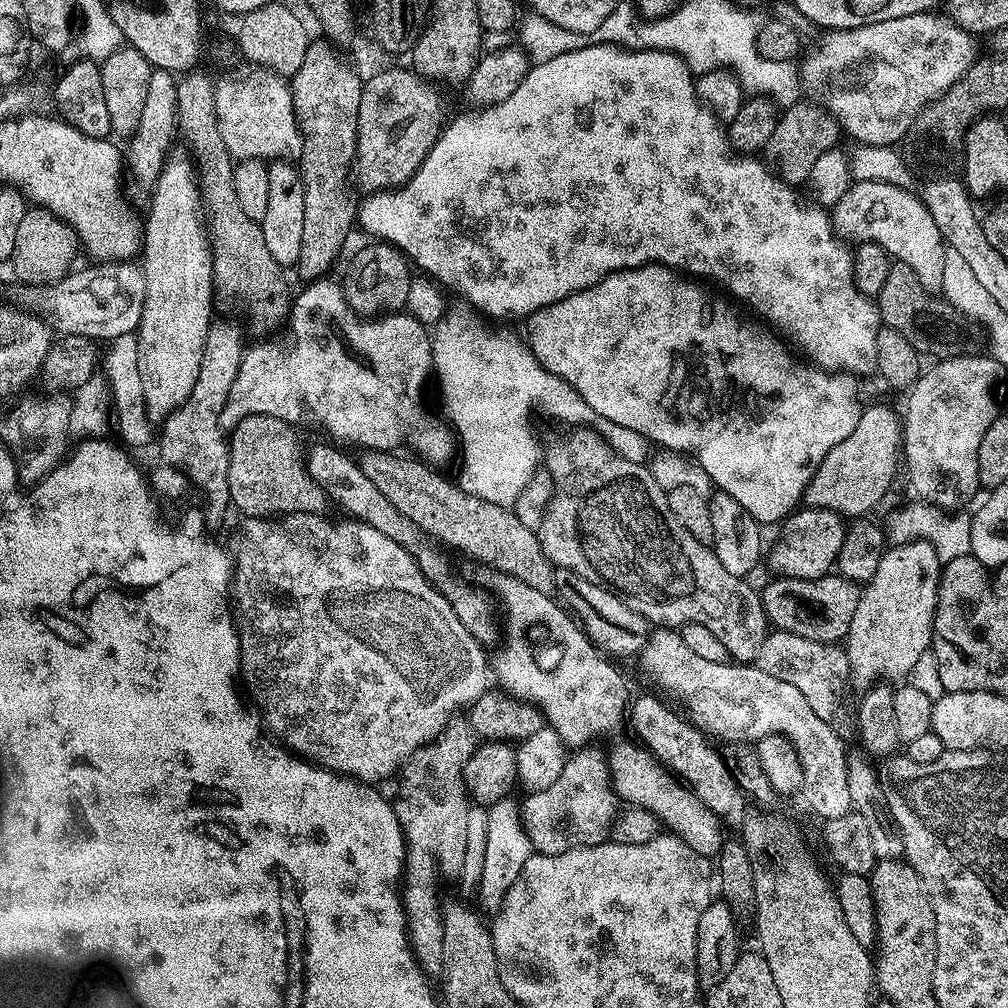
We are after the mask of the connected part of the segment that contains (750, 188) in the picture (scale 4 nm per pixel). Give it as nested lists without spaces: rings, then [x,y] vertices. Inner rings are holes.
[[[591,44],[582,50],[570,50],[566,54],[558,54],[558,58],[533,63],[510,98],[472,111],[476,112],[464,112],[445,123],[430,154],[426,154],[419,170],[406,183],[398,188],[365,195],[365,200],[361,199],[358,204],[358,224],[372,235],[369,237],[373,241],[395,246],[419,271],[420,268],[424,271],[421,273],[427,279],[435,280],[441,289],[457,292],[466,303],[473,304],[478,311],[496,320],[512,320],[515,316],[533,316],[539,308],[605,280],[611,272],[627,272],[629,268],[645,266],[670,268],[701,281],[713,280],[730,295],[745,300],[758,315],[765,316],[773,324],[771,327],[785,341],[793,340],[813,360],[811,363],[825,373],[871,373],[875,369],[878,334],[882,327],[880,309],[875,299],[861,292],[856,283],[853,249],[844,245],[847,243],[838,235],[831,215],[815,199],[799,196],[796,193],[799,191],[787,184],[763,159],[756,160],[760,158],[732,147],[725,125],[698,98],[694,75],[677,52],[660,49],[627,51],[621,50],[617,44]]]

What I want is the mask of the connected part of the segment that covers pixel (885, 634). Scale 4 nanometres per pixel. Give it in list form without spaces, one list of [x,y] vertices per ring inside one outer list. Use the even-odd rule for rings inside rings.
[[[928,540],[897,544],[885,551],[884,557],[878,562],[877,573],[860,593],[860,601],[854,610],[854,618],[850,621],[850,630],[846,637],[848,661],[852,667],[852,675],[857,681],[871,681],[873,678],[883,678],[888,682],[899,681],[907,677],[914,667],[914,662],[931,649],[941,567],[940,554]]]

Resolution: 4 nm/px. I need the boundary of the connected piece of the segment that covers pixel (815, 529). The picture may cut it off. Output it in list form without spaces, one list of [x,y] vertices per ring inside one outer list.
[[[797,507],[796,511],[779,525],[780,537],[772,544],[772,553],[766,560],[772,563],[773,573],[789,580],[816,580],[833,571],[842,550],[846,531],[845,517],[825,508]]]

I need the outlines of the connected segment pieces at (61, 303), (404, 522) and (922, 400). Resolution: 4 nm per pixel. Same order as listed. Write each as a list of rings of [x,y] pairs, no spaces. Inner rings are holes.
[[[96,262],[91,265],[93,268],[67,275],[59,283],[60,290],[52,300],[51,327],[60,336],[81,336],[97,342],[110,342],[122,338],[122,334],[135,333],[146,302],[146,278],[143,267],[132,263],[136,262]]]
[[[335,443],[316,444],[309,447],[306,452],[306,463],[308,472],[318,482],[318,486],[328,497],[333,505],[337,504],[344,512],[349,512],[353,521],[368,524],[374,530],[386,534],[386,538],[398,542],[406,554],[414,558],[418,570],[426,578],[428,585],[432,587],[445,602],[452,607],[452,613],[462,622],[462,626],[482,646],[489,646],[496,640],[496,612],[492,609],[493,597],[483,592],[476,584],[463,580],[458,573],[452,569],[448,561],[449,553],[443,547],[437,546],[410,518],[402,518],[398,510],[385,496],[378,491],[378,486],[362,474],[359,463],[347,456],[347,451],[341,450]],[[448,555],[448,556],[447,556]],[[492,599],[492,600],[491,600]]]
[[[991,354],[974,356],[949,356],[937,359],[923,369],[920,377],[907,389],[908,405],[902,408],[902,464],[908,467],[908,480],[921,501],[934,504],[945,510],[960,510],[967,500],[975,501],[976,492],[981,491],[978,478],[978,446],[986,430],[1001,415],[1000,391],[1004,388],[1005,369]]]

